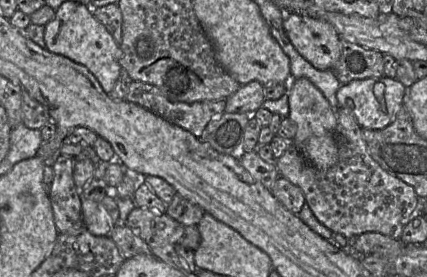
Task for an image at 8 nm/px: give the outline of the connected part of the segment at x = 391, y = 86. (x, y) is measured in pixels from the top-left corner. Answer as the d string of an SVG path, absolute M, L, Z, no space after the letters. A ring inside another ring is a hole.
M380 77L353 80L343 84L336 93L338 107L348 108L355 116L362 129L380 130L387 127L394 119L407 88L395 78Z

